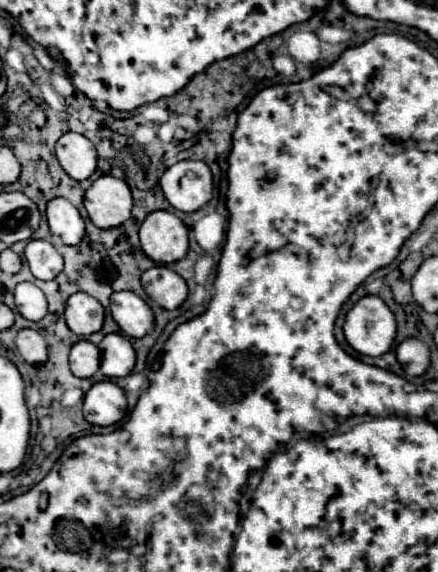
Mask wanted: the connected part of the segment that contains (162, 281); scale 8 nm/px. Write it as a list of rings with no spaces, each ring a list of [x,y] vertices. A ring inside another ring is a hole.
[[[166,265],[146,269],[142,273],[142,287],[164,309],[176,309],[188,295],[186,281]]]

